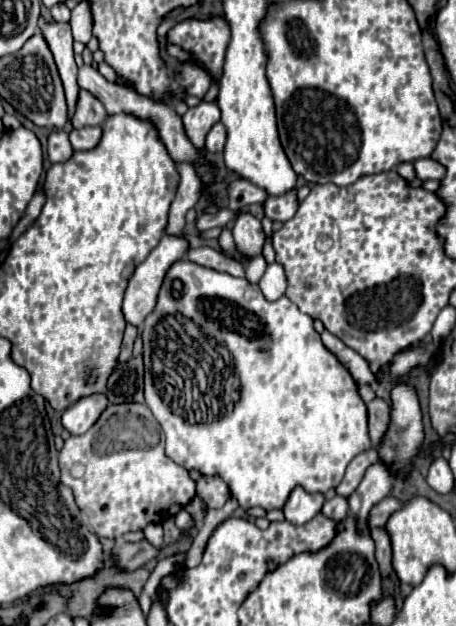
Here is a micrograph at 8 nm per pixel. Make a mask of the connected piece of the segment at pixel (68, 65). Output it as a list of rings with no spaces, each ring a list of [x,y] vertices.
[[[39,16],[39,30],[45,36],[45,42],[49,44],[49,50],[53,52],[59,76],[61,76],[63,86],[65,86],[69,114],[73,114],[77,94],[79,94],[79,86],[77,86],[77,64],[73,60],[71,28],[69,28],[69,24],[47,22],[43,16]]]

